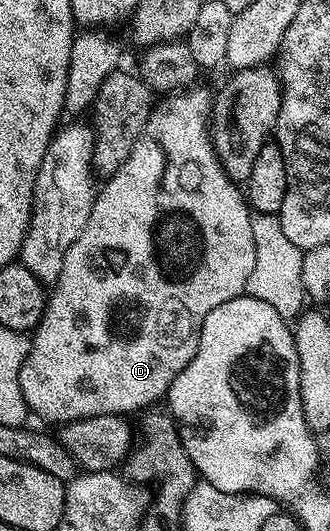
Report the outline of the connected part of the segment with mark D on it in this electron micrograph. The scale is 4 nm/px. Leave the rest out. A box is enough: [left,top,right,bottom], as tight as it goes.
[20,86,256,426]

